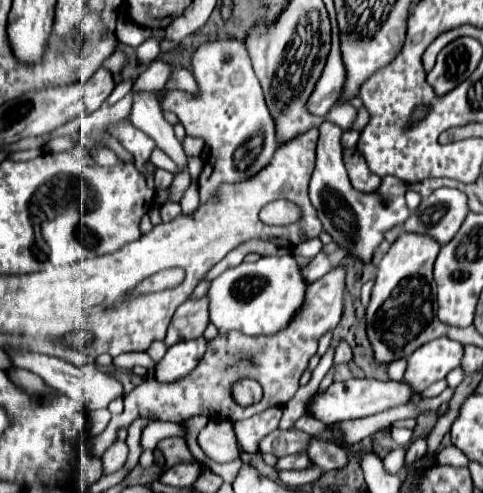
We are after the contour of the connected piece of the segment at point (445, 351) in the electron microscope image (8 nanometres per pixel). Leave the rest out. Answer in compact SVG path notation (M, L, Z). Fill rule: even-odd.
M439 337L423 347L419 347L409 359L405 369L405 381L419 391L427 389L431 383L445 379L445 375L461 365L463 359L463 345L459 341Z

